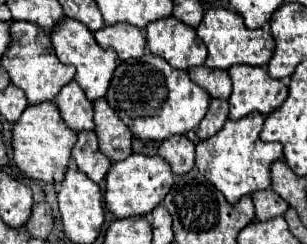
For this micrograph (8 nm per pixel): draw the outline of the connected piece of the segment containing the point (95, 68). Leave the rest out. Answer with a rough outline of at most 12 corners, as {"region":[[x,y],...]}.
{"region":[[72,18],[50,32],[74,82],[88,100],[108,90],[116,52],[96,44],[94,34]]}

